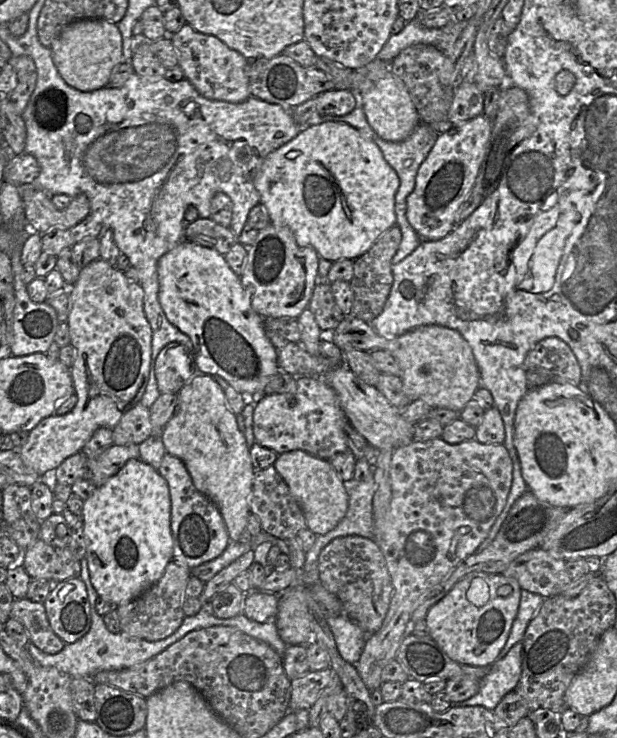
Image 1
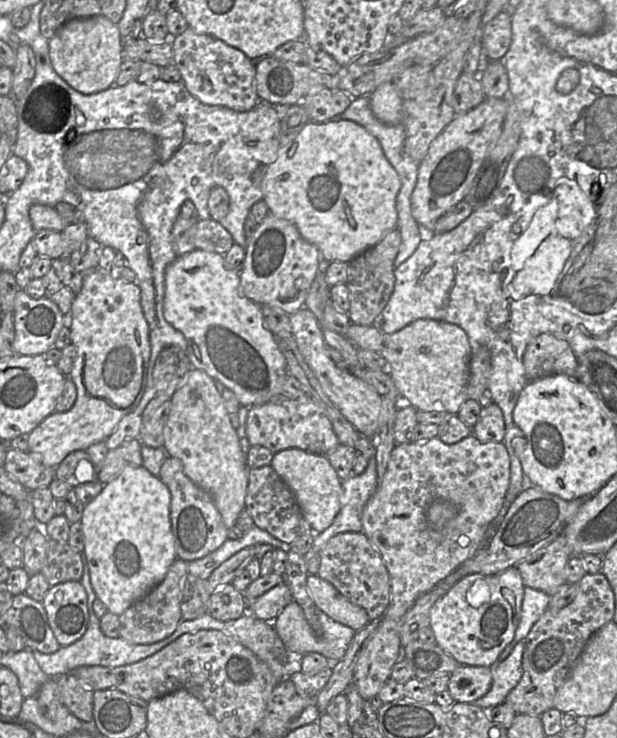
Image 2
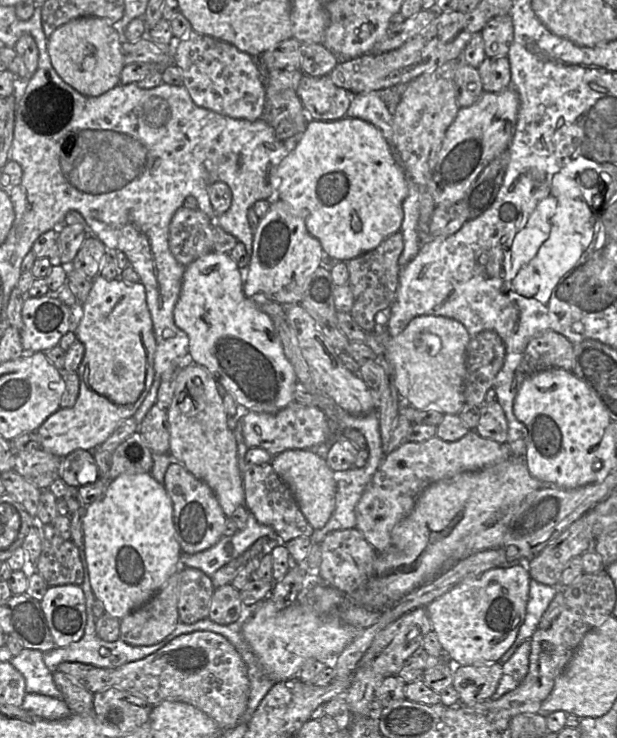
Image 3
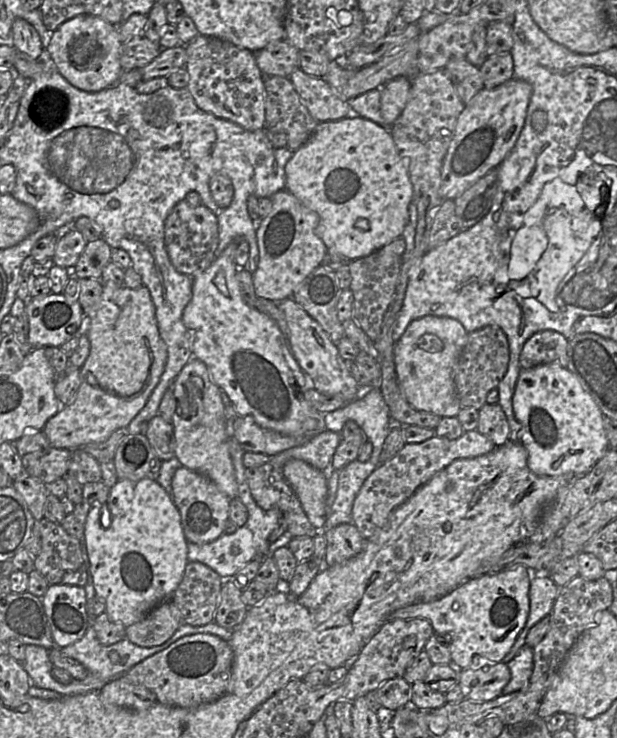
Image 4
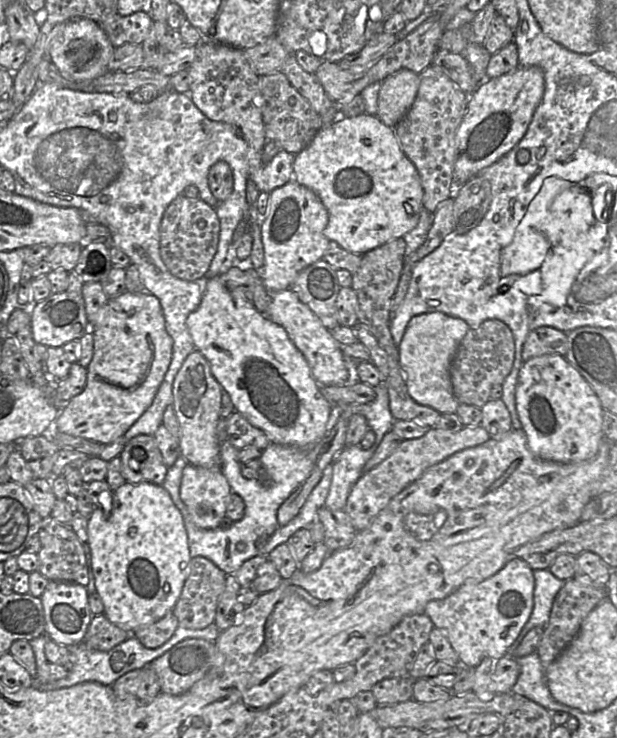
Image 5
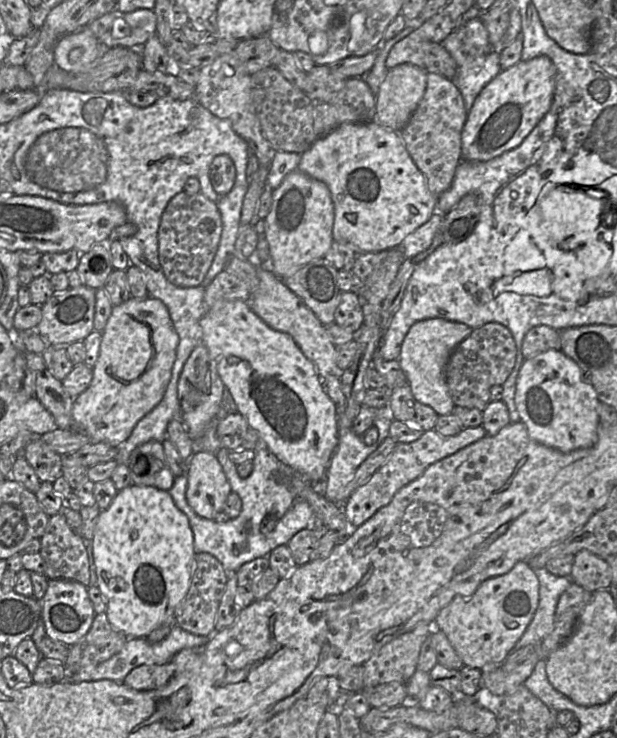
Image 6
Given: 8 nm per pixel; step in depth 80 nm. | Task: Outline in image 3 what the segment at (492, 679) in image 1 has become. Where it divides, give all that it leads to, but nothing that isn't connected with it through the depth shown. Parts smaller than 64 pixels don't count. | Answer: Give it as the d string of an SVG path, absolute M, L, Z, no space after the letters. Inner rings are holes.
M524 641L514 654L502 665L502 677L490 699L496 700L514 690L526 677L529 670L530 641Z

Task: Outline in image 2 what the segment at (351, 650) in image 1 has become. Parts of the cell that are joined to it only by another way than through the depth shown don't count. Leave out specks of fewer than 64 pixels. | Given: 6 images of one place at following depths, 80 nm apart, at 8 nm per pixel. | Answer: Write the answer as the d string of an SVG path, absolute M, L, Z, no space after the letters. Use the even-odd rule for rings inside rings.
M292 601L278 614L273 625L289 653L304 655L309 652L318 652L329 661L339 661L345 655L356 631L333 620L322 610L318 611L318 616L321 621L321 632L314 632L302 607L296 601Z

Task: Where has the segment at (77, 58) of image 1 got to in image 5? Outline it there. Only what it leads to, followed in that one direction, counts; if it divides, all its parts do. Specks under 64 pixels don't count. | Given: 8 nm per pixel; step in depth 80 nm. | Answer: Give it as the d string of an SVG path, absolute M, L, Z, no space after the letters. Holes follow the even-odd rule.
M88 18L69 20L50 42L51 61L61 74L75 81L97 78L108 72L108 64L115 47L99 23Z

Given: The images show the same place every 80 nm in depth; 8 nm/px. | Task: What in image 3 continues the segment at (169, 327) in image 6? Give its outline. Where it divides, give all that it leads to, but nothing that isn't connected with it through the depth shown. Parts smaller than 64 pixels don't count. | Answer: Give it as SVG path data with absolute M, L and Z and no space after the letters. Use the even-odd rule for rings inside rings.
M100 274L92 279L87 299L81 304L82 315L75 329L77 340L85 347L83 359L76 370L79 394L75 404L59 408L36 430L41 449L65 457L77 449L93 451L116 430L125 419L132 417L146 398L154 380L156 341L145 287L141 282L127 283L121 278L106 279Z

